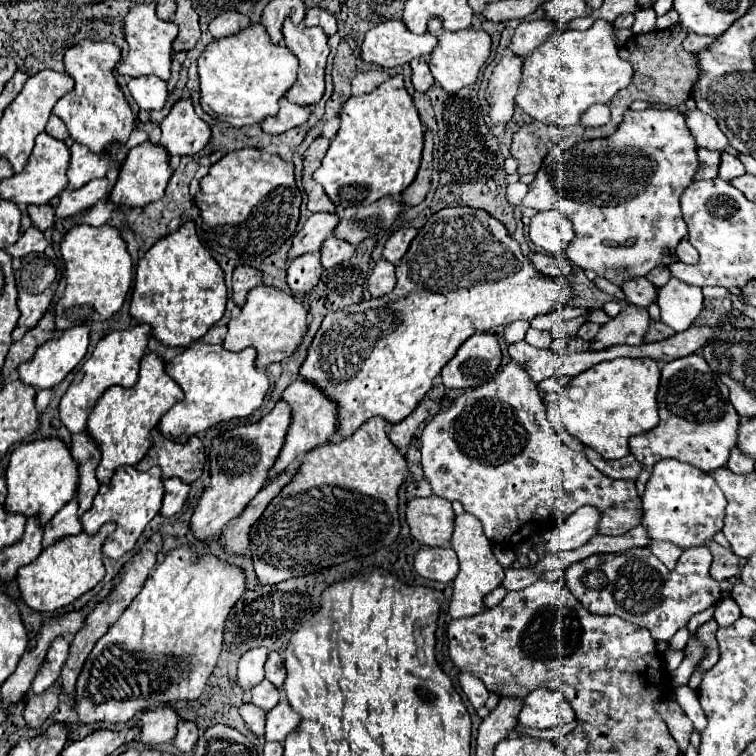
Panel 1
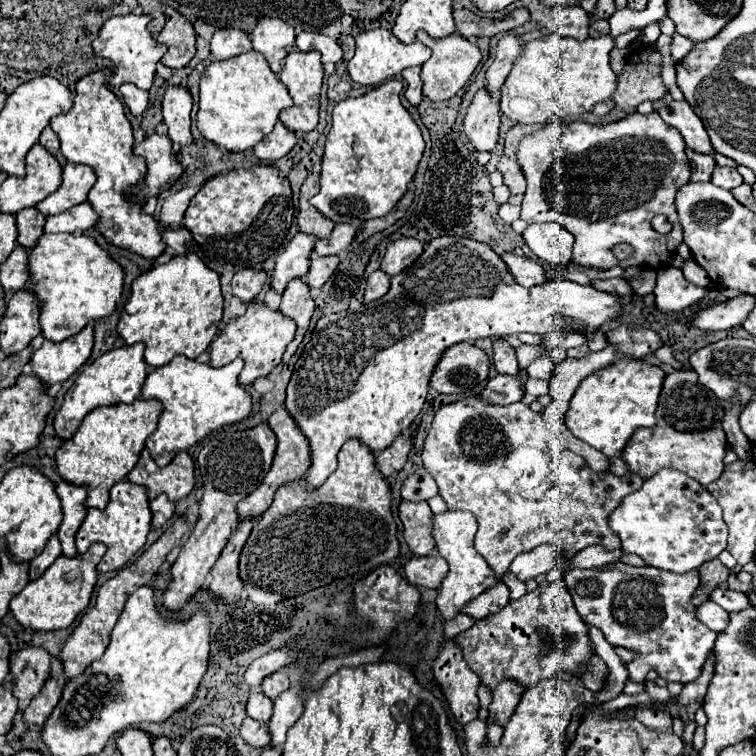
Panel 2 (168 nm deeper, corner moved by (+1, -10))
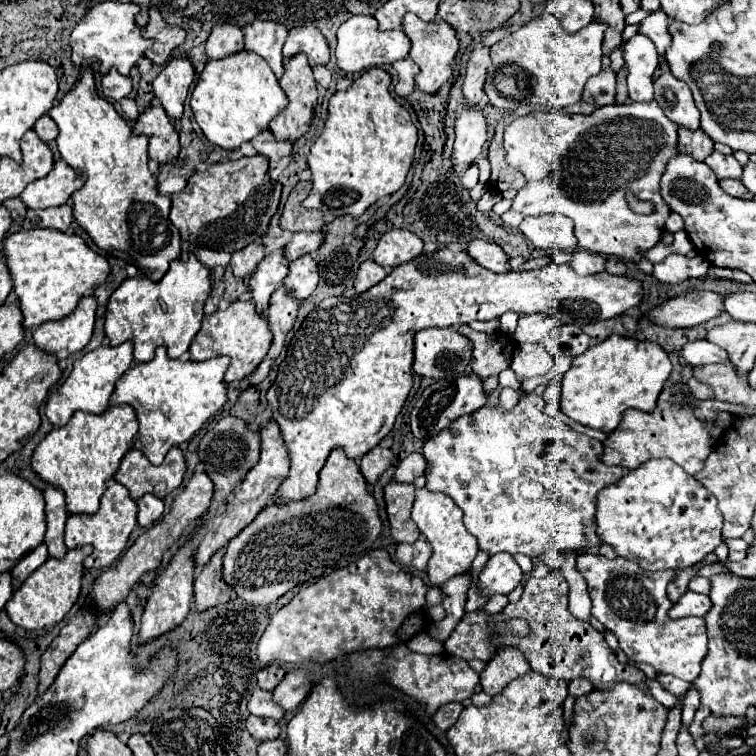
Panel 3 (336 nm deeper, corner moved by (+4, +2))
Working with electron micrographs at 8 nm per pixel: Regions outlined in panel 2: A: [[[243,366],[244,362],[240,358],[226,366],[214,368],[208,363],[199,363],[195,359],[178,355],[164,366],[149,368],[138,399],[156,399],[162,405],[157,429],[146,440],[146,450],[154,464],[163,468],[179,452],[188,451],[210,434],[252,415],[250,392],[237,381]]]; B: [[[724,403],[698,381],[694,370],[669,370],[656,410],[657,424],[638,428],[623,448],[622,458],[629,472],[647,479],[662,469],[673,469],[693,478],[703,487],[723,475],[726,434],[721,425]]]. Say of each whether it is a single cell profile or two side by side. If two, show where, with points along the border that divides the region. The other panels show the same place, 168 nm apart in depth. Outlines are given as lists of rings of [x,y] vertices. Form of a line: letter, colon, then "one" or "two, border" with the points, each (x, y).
A: one
B: one

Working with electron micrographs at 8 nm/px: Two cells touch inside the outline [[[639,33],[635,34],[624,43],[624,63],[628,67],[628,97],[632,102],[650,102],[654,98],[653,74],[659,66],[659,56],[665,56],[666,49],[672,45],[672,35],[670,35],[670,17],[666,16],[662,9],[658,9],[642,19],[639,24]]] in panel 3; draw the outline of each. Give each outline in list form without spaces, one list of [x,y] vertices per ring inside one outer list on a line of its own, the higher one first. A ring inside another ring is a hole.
[[[658,9],[642,19],[639,24],[639,33],[643,33],[654,43],[657,54],[665,56],[666,49],[672,45],[672,35],[670,35],[670,17],[666,16],[662,9]]]
[[[637,33],[624,43],[624,63],[628,67],[628,97],[632,102],[650,102],[654,98],[653,74],[659,56],[652,40]]]

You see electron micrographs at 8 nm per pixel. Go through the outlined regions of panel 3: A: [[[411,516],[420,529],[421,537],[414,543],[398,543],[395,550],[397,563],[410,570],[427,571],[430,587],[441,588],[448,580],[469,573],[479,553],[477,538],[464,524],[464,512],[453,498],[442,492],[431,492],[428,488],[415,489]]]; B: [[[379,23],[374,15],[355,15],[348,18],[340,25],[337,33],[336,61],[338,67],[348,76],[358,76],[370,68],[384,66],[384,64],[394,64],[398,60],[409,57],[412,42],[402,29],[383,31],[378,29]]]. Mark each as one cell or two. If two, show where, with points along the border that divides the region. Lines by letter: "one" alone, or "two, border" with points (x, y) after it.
A: two, border (422, 536), (430, 544), (432, 550), (428, 558), (427, 570)
B: one

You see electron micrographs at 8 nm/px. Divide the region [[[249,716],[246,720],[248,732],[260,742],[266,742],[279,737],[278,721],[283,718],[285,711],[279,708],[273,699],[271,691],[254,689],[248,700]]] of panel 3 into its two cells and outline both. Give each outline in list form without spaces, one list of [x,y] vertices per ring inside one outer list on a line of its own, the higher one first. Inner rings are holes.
[[[259,687],[252,692],[247,708],[249,714],[253,714],[253,716],[270,718],[276,721],[282,719],[285,714],[285,711],[275,703],[271,691],[262,690]]]
[[[249,714],[247,718],[246,728],[251,736],[260,742],[276,739],[281,734],[278,721],[270,718],[259,718],[253,714]]]

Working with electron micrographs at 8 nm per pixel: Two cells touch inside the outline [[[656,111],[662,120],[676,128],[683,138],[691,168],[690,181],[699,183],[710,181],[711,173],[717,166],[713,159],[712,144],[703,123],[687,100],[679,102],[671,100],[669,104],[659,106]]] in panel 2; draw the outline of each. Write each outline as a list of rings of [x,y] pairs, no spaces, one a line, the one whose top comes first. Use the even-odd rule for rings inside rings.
[[[671,100],[656,110],[665,121],[680,132],[686,147],[703,154],[713,153],[712,144],[700,118],[695,114],[687,100]]]
[[[690,148],[685,149],[687,159],[689,159],[689,164],[691,168],[690,181],[693,182],[707,182],[710,181],[711,173],[713,169],[717,166],[713,153],[703,154],[702,152],[694,152]]]

